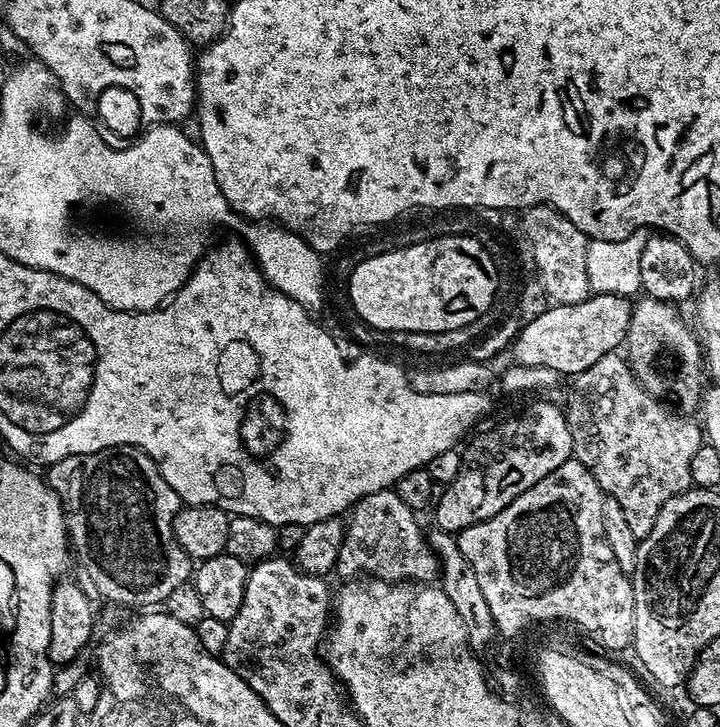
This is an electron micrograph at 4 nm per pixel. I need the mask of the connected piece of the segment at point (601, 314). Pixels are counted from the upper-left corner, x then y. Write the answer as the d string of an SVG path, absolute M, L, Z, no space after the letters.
M598 292L589 294L582 300L563 303L556 304L545 312L544 309L537 311L536 315L521 328L515 340L512 341L510 349L510 356L513 356L516 364L549 368L559 372L561 377L571 378L577 376L582 370L594 366L598 358L617 351L627 341L633 306L633 301L629 297L619 296L613 292Z

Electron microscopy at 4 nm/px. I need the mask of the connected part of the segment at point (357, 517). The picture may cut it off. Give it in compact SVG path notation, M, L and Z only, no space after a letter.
M383 488L374 494L366 494L352 505L344 526L344 545L338 550L338 562L334 569L340 578L364 578L371 574L378 580L393 582L432 582L437 579L440 562L429 546L425 533L420 533L417 513L412 511L392 488Z

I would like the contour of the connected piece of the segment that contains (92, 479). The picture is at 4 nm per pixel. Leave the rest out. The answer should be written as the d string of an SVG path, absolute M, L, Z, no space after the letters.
M119 444L113 448L103 448L94 454L83 457L79 461L76 473L68 480L68 489L62 492L62 503L64 506L64 521L68 527L68 538L70 541L71 551L80 559L80 564L84 567L84 572L88 575L87 583L96 587L95 595L97 597L105 596L112 604L130 604L136 610L144 610L149 606L163 605L164 599L170 595L177 586L189 583L190 577L194 572L194 561L178 546L178 538L174 538L174 518L182 507L182 501L178 493L172 489L170 482L162 478L158 466L152 461L146 453L140 449L130 446L129 444Z

